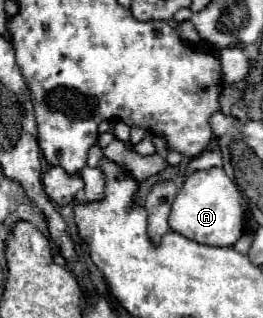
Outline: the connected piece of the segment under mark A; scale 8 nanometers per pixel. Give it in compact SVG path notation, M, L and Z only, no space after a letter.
M207 169L195 171L187 177L181 191L177 193L171 215L169 227L187 239L193 239L203 245L217 245L217 247L231 247L243 235L243 209L241 209L241 195L233 179L221 169Z

